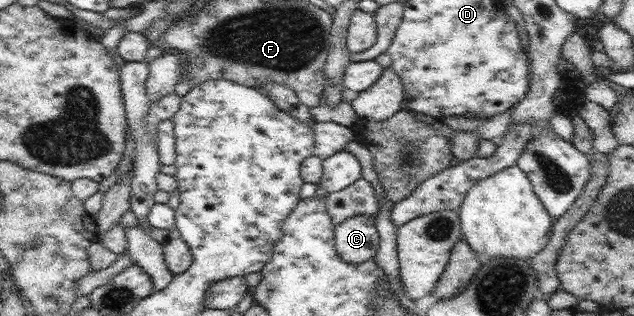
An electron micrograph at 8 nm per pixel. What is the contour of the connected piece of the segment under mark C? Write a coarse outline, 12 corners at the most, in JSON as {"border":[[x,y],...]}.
{"border":[[376,216],[334,226],[343,261],[374,259],[380,246]]}

